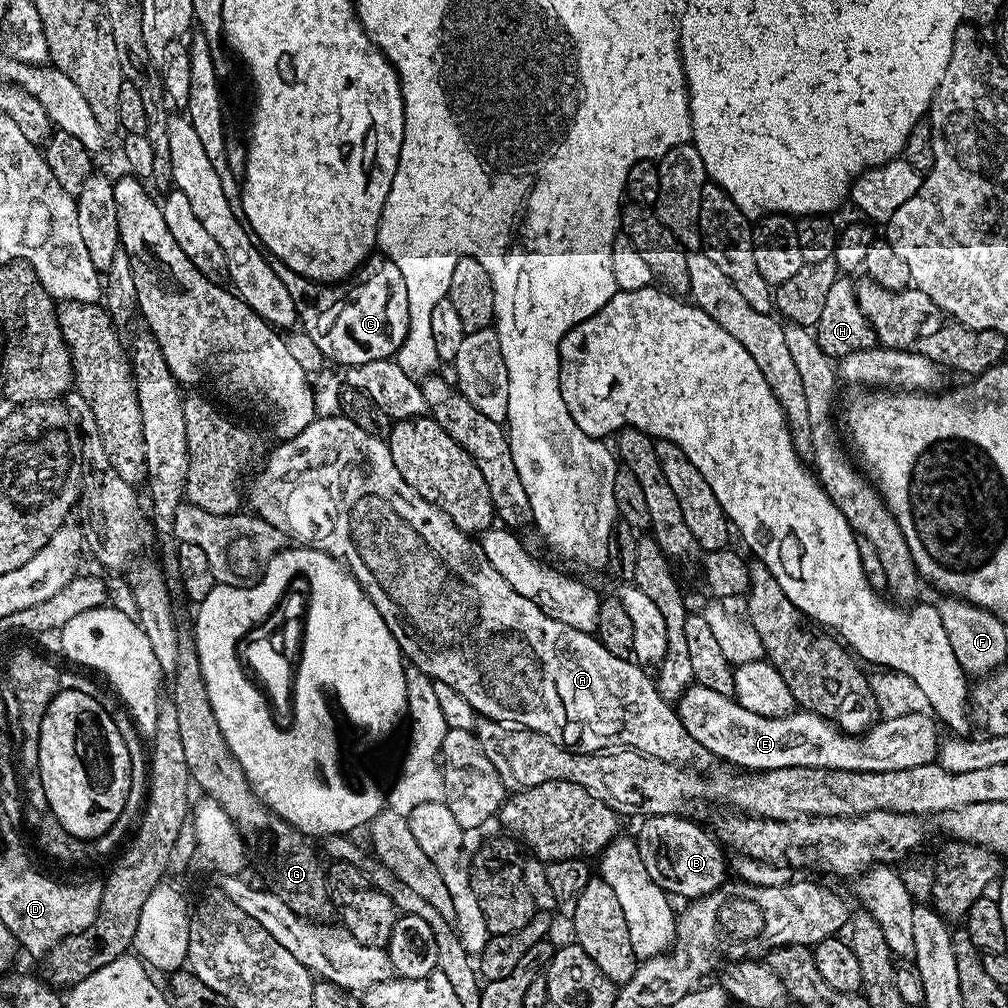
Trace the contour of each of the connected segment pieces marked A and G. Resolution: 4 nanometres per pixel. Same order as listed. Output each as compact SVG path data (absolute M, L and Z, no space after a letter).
M342 414L335 415L321 415L310 426L306 426L302 434L298 434L292 440L277 443L275 445L277 448L269 454L260 476L253 478L252 485L251 480L247 485L246 500L247 503L248 500L252 503L251 511L255 515L270 522L270 526L282 530L289 541L306 548L317 548L318 551L325 552L327 556L333 556L335 560L340 561L352 573L360 584L360 589L370 598L370 602L374 602L374 610L382 614L382 622L386 622L390 634L394 634L401 653L415 667L422 669L433 681L441 680L452 686L483 719L499 720L500 723L509 726L529 728L532 732L550 738L555 744L560 744L571 752L603 752L613 748L633 748L650 758L687 766L693 770L705 770L704 768L714 764L710 750L706 750L706 746L690 738L686 726L682 726L679 711L664 699L663 694L656 689L655 679L651 675L647 676L644 673L647 671L641 665L631 659L623 660L610 654L610 650L606 650L606 646L602 646L602 642L597 640L593 633L574 630L574 626L566 626L566 622L550 618L533 600L515 593L510 583L506 582L506 578L502 578L502 574L498 574L498 570L490 566L479 543L469 533L454 526L452 519L441 508L426 502L426 498L418 495L406 482L406 478L398 474L398 466L394 466L394 458L390 458L388 445L381 437L366 434L366 430L354 426L354 422L350 422Z
M177 619L176 629L178 630L178 666L175 674L170 678L170 684L172 684L170 703L178 714L178 734L182 737L182 750L186 750L186 766L191 783L195 787L197 784L204 791L201 793L207 799L213 800L218 806L222 806L222 810L226 810L230 822L234 822L234 826L240 831L240 836L243 837L245 845L251 851L253 848L260 855L260 860L264 863L262 865L263 871L270 881L271 891L275 892L278 898L282 898L282 902L286 902L286 906L290 906L290 910L294 910L296 916L313 922L327 921L331 917L328 915L332 912L333 889L330 887L329 869L326 864L324 868L323 862L325 863L325 861L322 859L317 845L315 848L312 845L315 843L301 829L300 833L296 829L299 827L295 823L282 819L277 812L272 811L267 804L262 803L260 795L250 786L238 758L234 758L230 746L218 726L218 718L214 718L214 710L210 706L210 694L206 694L206 682L202 678L202 662L198 662L193 621L191 619Z

